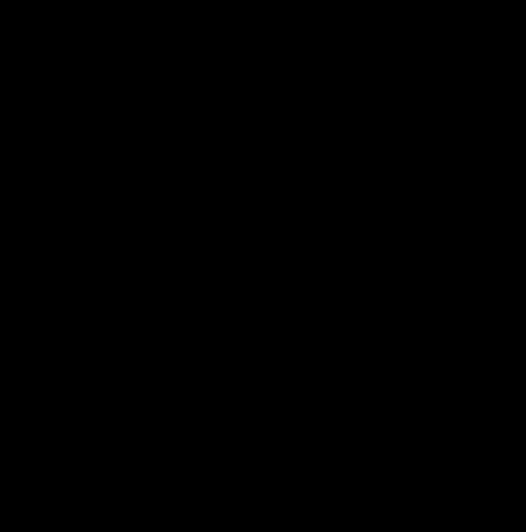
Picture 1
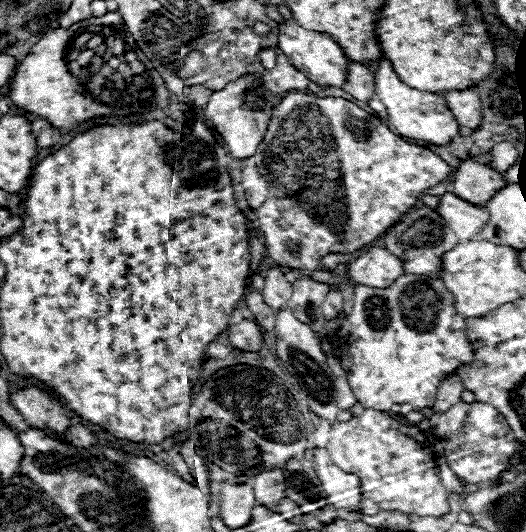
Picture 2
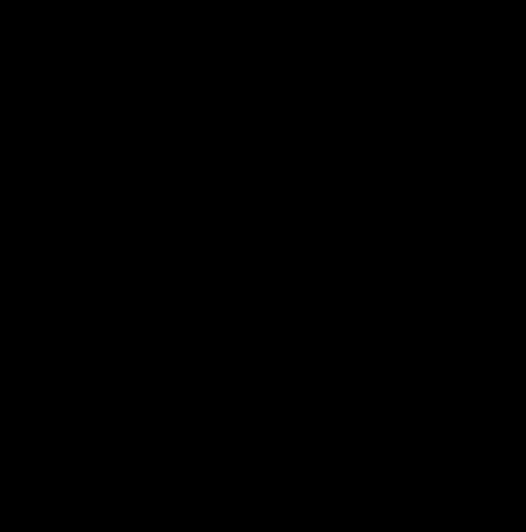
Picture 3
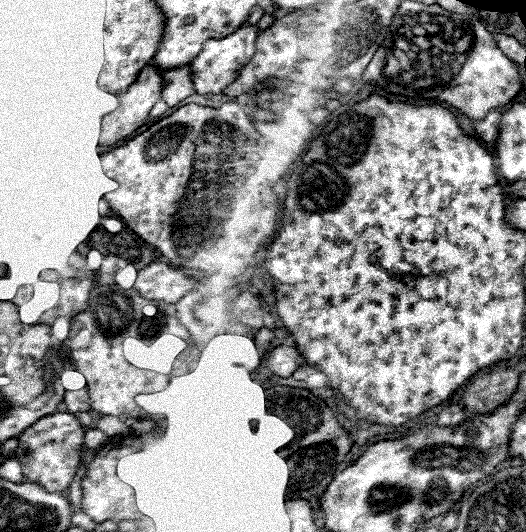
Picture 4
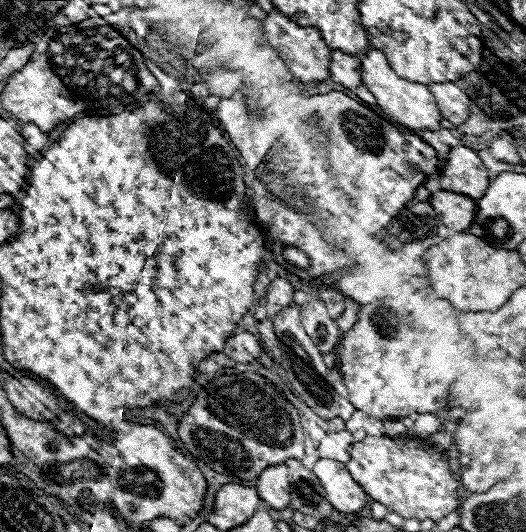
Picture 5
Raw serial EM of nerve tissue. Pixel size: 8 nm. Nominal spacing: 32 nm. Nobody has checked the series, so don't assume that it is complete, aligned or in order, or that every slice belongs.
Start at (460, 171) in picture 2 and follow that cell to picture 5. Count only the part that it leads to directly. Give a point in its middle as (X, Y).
(463, 172)

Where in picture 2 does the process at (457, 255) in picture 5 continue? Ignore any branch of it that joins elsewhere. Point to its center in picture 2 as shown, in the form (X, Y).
(481, 276)

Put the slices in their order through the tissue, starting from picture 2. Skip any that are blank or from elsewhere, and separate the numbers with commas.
2, 4, 5

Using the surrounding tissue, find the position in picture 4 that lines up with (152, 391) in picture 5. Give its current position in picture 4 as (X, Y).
(378, 405)

